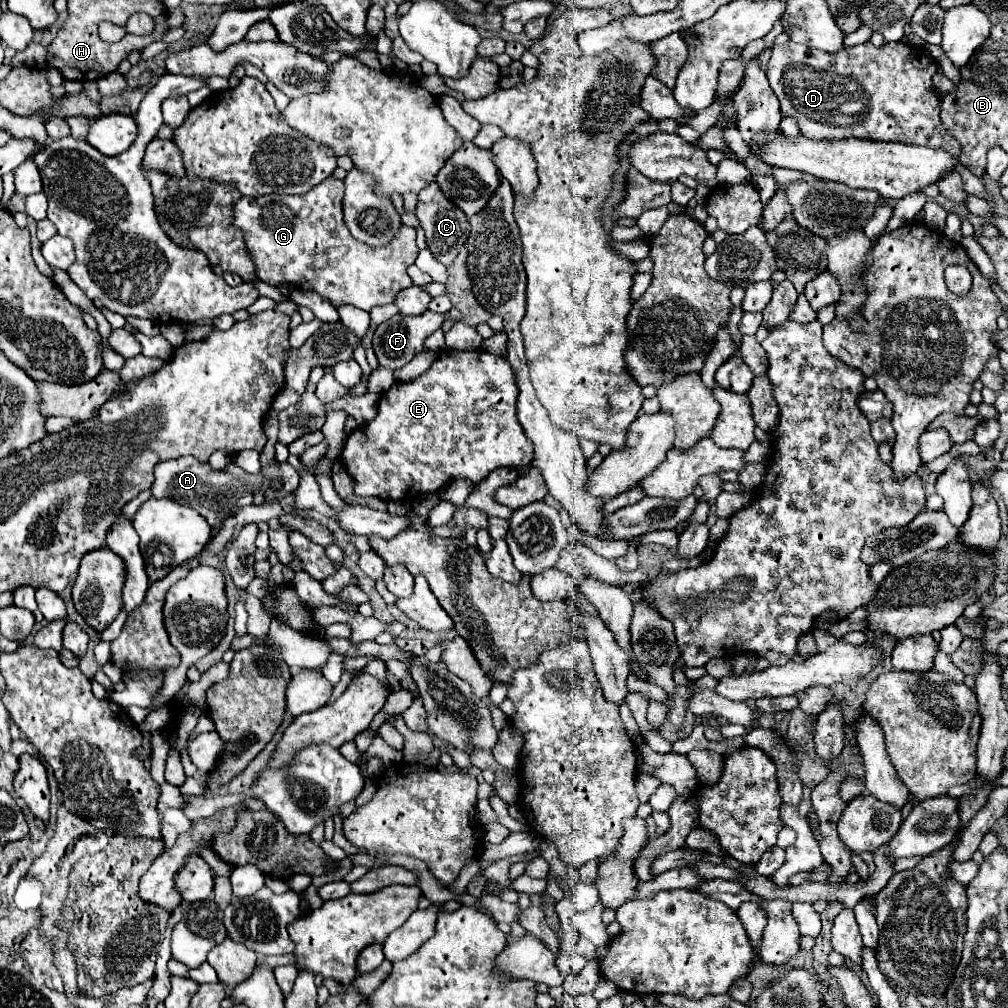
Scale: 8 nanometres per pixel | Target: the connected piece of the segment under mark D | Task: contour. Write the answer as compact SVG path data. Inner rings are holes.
M788 41L788 43L776 45L776 47L772 49L772 57L770 57L770 63L768 63L768 81L770 81L770 87L772 87L772 91L776 93L776 97L778 97L778 101L780 101L782 111L798 121L800 131L802 131L804 137L810 137L810 139L826 139L826 141L856 137L856 139L870 139L870 141L918 143L918 145L938 147L938 149L950 151L950 155L958 157L958 155L960 155L960 143L942 127L942 121L940 121L940 93L938 93L938 91L934 89L934 85L932 85L932 77L934 77L936 71L938 71L938 65L936 65L934 59L928 55L928 51L924 51L922 47L920 47L920 49L908 47L906 43L900 43L900 41L898 41L898 43L884 43L882 47L874 47L870 41L866 41L866 43L862 43L862 45L844 47L842 51L836 51L836 53L826 53L826 51L820 51L820 49L812 49L812 47L808 47L808 45L800 45L800 43Z

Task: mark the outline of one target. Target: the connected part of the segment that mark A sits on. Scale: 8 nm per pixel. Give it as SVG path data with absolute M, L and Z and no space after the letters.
M190 455L158 463L154 475L156 481L150 489L154 497L170 497L176 503L184 503L186 507L196 509L212 527L236 515L244 505L252 505L254 499L254 489L250 485L242 483L228 471L214 471L208 463L200 463Z

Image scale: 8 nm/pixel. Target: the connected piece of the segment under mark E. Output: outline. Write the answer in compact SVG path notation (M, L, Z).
M482 349L444 351L424 375L410 383L396 381L386 393L382 393L378 415L348 435L342 451L342 463L354 481L354 493L360 497L410 503L410 499L440 491L446 483L456 479L480 483L498 467L520 469L530 465L532 443L518 423L516 399L518 387L506 357L498 357Z

